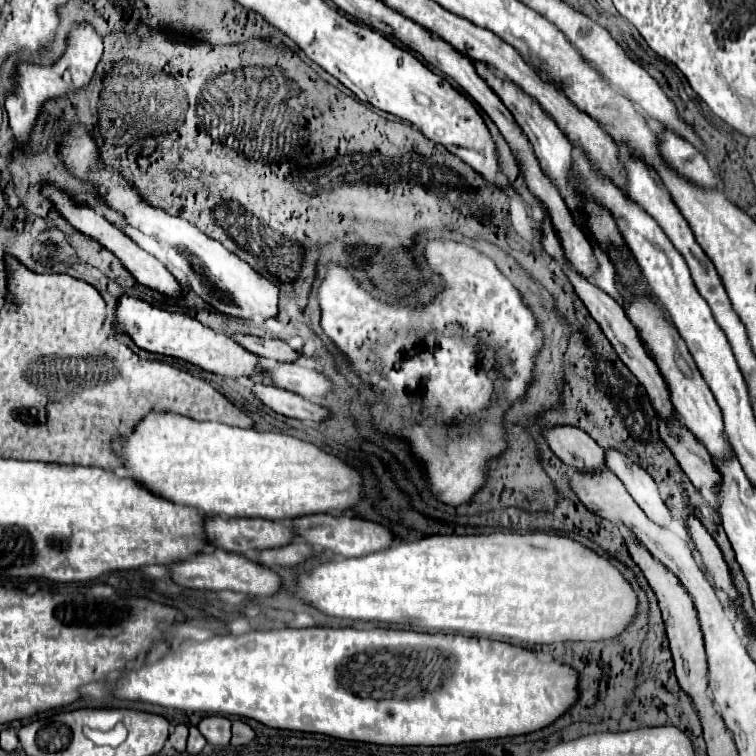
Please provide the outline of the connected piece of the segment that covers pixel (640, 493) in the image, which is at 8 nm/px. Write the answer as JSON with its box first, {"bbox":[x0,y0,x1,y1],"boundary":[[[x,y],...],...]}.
{"bbox":[607,450,673,528],"boundary":[[[607,450],[607,468],[625,484],[627,492],[639,504],[639,508],[649,516],[649,520],[653,520],[663,528],[671,526],[673,518],[657,492],[657,484],[639,464],[635,464],[621,452]]]}

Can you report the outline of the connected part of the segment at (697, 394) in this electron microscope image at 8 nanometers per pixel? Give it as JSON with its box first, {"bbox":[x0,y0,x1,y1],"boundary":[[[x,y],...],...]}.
{"bbox":[623,284,733,460],"boundary":[[[623,284],[623,292],[625,292],[625,298],[629,300],[627,318],[633,322],[633,326],[641,328],[641,332],[645,332],[645,336],[649,336],[649,344],[653,344],[653,352],[657,352],[655,364],[661,366],[661,374],[665,376],[665,382],[669,384],[669,390],[673,392],[673,406],[675,406],[675,412],[679,414],[677,416],[679,422],[707,448],[707,452],[713,458],[729,460],[733,454],[733,448],[729,444],[729,438],[725,436],[721,408],[719,408],[711,388],[705,384],[701,372],[697,370],[683,338],[679,336],[679,332],[673,326],[665,324],[663,310],[653,300],[633,300],[633,296],[629,296],[629,290],[625,288],[625,284]]]}

